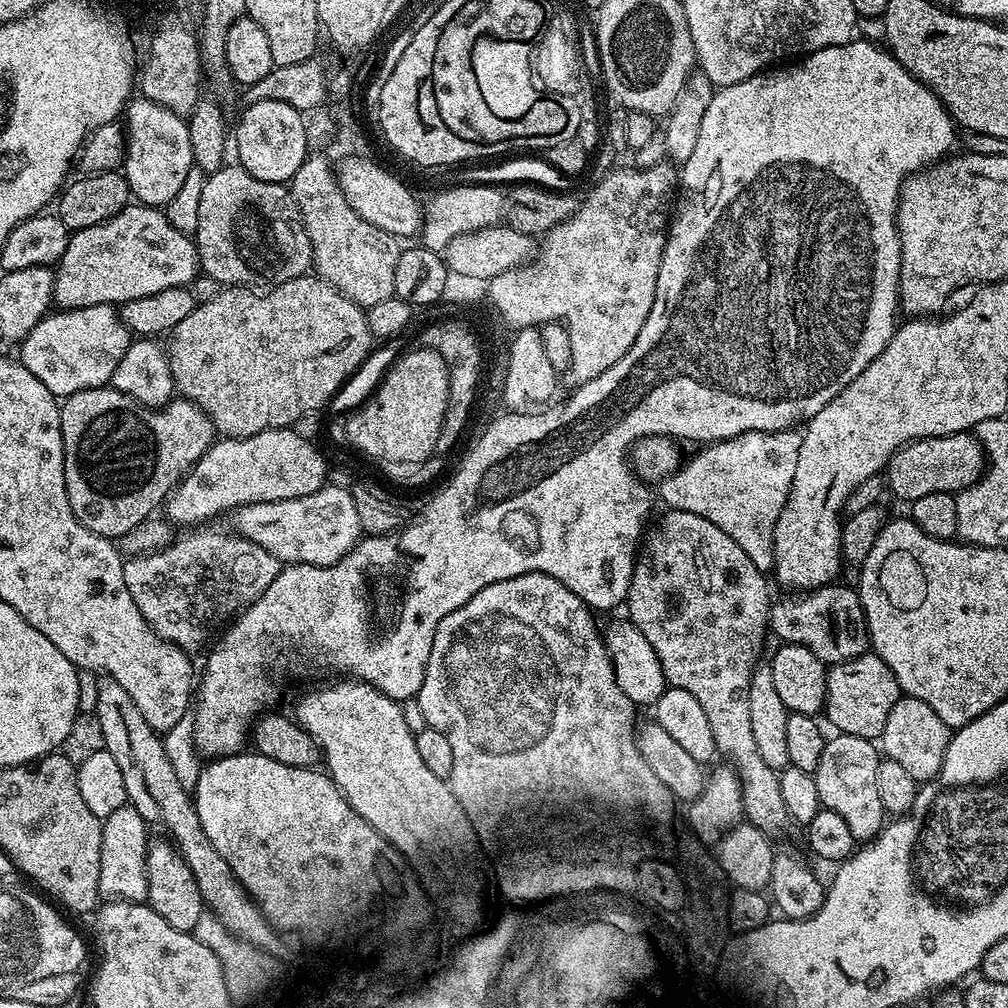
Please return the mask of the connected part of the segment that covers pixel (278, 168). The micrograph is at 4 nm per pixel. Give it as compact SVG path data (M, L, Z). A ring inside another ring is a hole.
M253 100L236 124L236 156L241 168L262 182L287 185L310 155L306 142L305 113L284 100Z

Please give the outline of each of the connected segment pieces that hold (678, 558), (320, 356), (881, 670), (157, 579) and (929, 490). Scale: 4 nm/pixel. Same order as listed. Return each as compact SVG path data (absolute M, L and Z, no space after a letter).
M678 510L665 511L662 518L647 529L643 542L638 550L634 574L631 575L630 590L628 591L628 599L626 601L627 619L632 621L634 626L638 626L638 630L642 630L642 634L646 634L646 642L650 642L650 646L654 646L654 650L658 654L658 660L662 662L664 676L667 678L669 685L682 690L690 690L690 694L694 694L698 698L698 702L702 702L702 710L706 710L706 718L710 718L710 726L714 730L714 742L717 749L721 753L724 752L733 761L741 760L744 763L743 771L746 773L744 780L744 811L752 814L756 804L760 808L776 808L781 807L782 796L780 789L780 777L777 769L766 766L766 762L762 760L762 754L758 754L758 742L754 742L754 729L750 724L750 678L754 674L760 651L764 648L764 635L767 637L770 632L769 624L772 615L773 601L770 598L770 588L766 579L767 575L756 568L750 557L737 542L734 542L726 532L720 530L713 522L698 514L692 512L684 512Z
M305 274L267 290L225 287L212 300L197 303L194 311L178 322L167 337L166 351L176 392L197 404L212 419L212 427L221 437L235 438L271 428L290 428L306 413L319 413L323 404L355 374L372 344L367 311L319 276Z
M869 650L862 656L841 660L828 668L823 711L828 712L827 723L832 723L837 733L845 732L875 741L883 737L886 718L890 718L890 710L894 710L901 695L900 682L894 670L890 670L881 656Z
M196 526L188 530L193 532L188 532L185 536L177 535L172 543L155 552L128 556L124 560L126 590L130 590L130 598L134 598L134 606L138 606L142 618L146 618L148 625L163 640L170 641L189 654L196 654L199 648L207 649L213 637L264 591L282 567L281 561L276 560L274 554L270 554L250 538L241 536L239 532L204 527L208 526Z
M971 431L955 432L945 436L927 436L912 440L888 460L886 488L900 500L911 502L926 494L951 492L953 494L978 482L986 467L986 453Z

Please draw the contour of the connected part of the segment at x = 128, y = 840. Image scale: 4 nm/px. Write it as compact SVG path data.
M127 803L103 817L100 825L101 846L100 865L98 866L98 886L105 897L113 900L144 902L148 898L144 866L148 853L148 832L150 825Z

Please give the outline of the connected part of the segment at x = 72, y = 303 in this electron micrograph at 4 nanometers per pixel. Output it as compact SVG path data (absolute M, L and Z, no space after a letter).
M132 202L105 224L72 232L68 237L66 250L55 265L54 271L56 281L52 299L61 309L67 310L95 304L119 306L134 298L144 298L146 294L156 294L158 290L183 288L191 285L201 267L200 255L196 252L196 241L189 233L175 228L159 207Z

